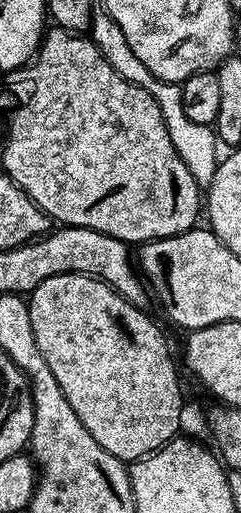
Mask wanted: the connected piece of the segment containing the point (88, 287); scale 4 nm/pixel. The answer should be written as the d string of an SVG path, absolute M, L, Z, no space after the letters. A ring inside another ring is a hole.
M76 272L45 278L41 286L30 292L28 304L32 319L33 338L49 362L49 370L57 377L73 414L81 418L81 426L97 438L109 454L124 462L143 459L164 448L176 439L179 419L183 416L183 388L179 385L179 372L171 357L171 348L163 332L143 313L142 307L130 304L104 280L82 276Z

